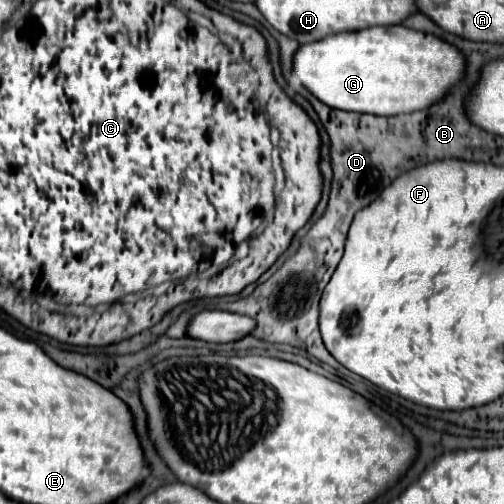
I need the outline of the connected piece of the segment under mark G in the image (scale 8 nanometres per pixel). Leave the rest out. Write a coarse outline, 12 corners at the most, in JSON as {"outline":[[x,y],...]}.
{"outline":[[404,25],[302,45],[294,75],[342,111],[442,101],[464,53]]}

